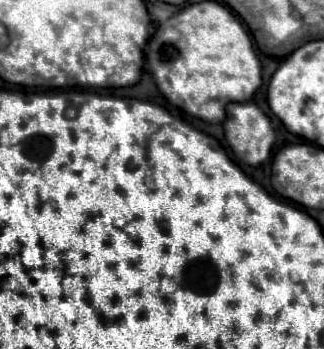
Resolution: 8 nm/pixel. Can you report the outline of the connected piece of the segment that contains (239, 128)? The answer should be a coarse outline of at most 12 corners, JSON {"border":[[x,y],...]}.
{"border":[[231,103],[225,139],[241,163],[271,157],[275,131],[255,103]]}

